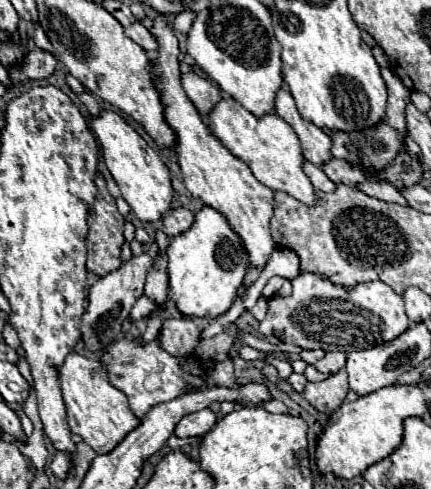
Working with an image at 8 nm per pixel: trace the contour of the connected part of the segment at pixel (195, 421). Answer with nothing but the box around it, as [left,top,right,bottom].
[176,409,216,439]

